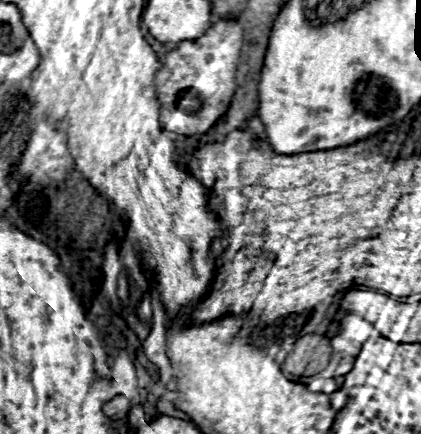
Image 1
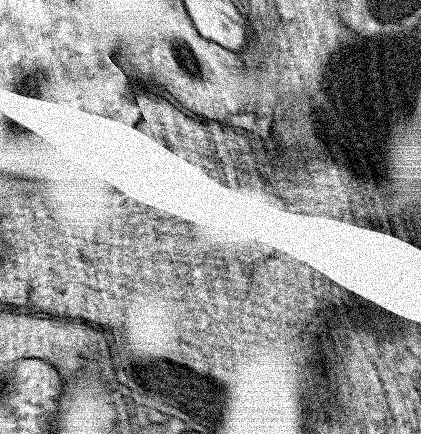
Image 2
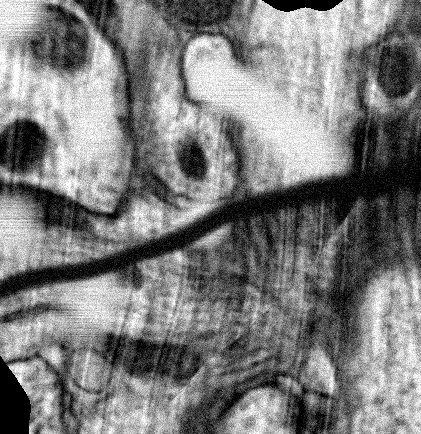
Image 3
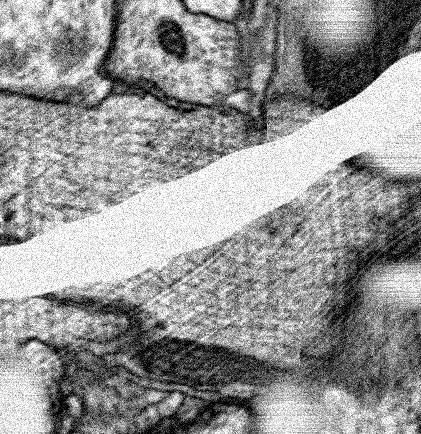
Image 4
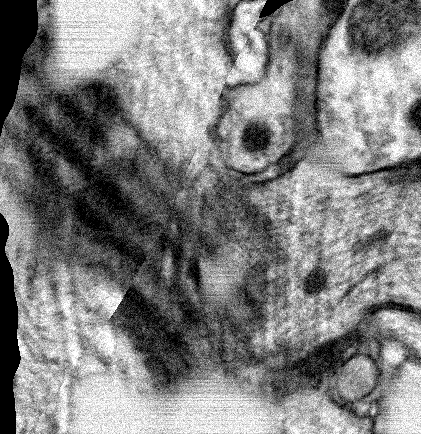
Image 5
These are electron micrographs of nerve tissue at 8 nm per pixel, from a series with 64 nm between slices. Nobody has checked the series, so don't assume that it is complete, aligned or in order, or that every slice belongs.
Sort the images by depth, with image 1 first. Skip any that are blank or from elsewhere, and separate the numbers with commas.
1, 5, 3, 2, 4

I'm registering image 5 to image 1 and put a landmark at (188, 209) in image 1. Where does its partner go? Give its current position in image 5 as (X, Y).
(249, 239)

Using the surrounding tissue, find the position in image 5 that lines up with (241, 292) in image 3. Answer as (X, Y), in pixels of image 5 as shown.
(221, 310)

